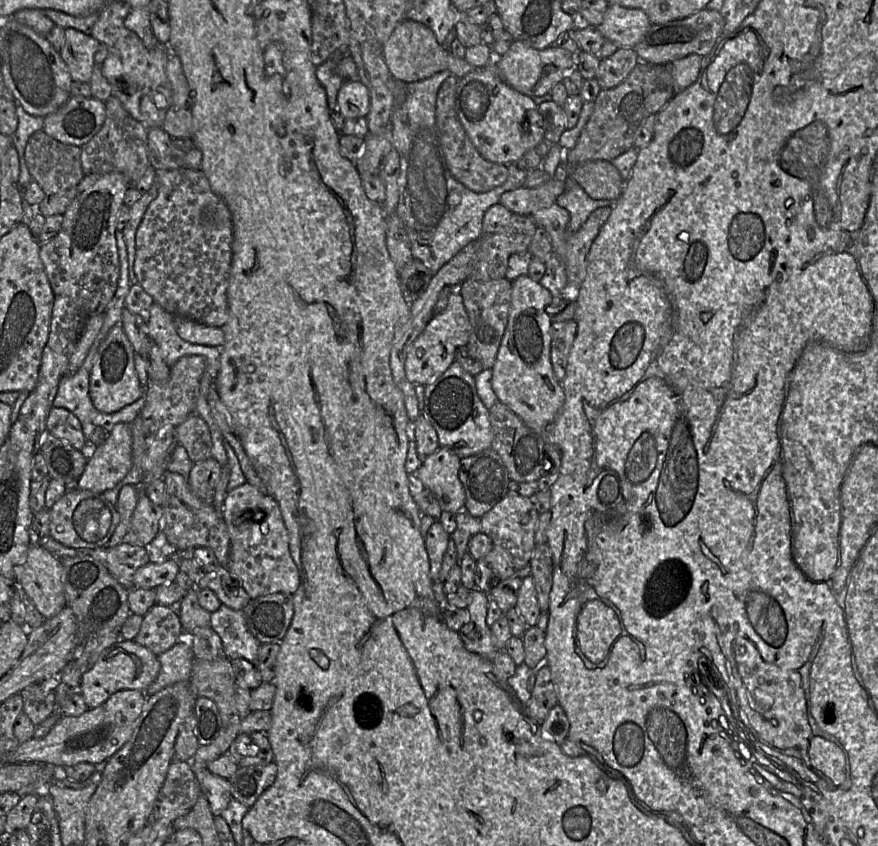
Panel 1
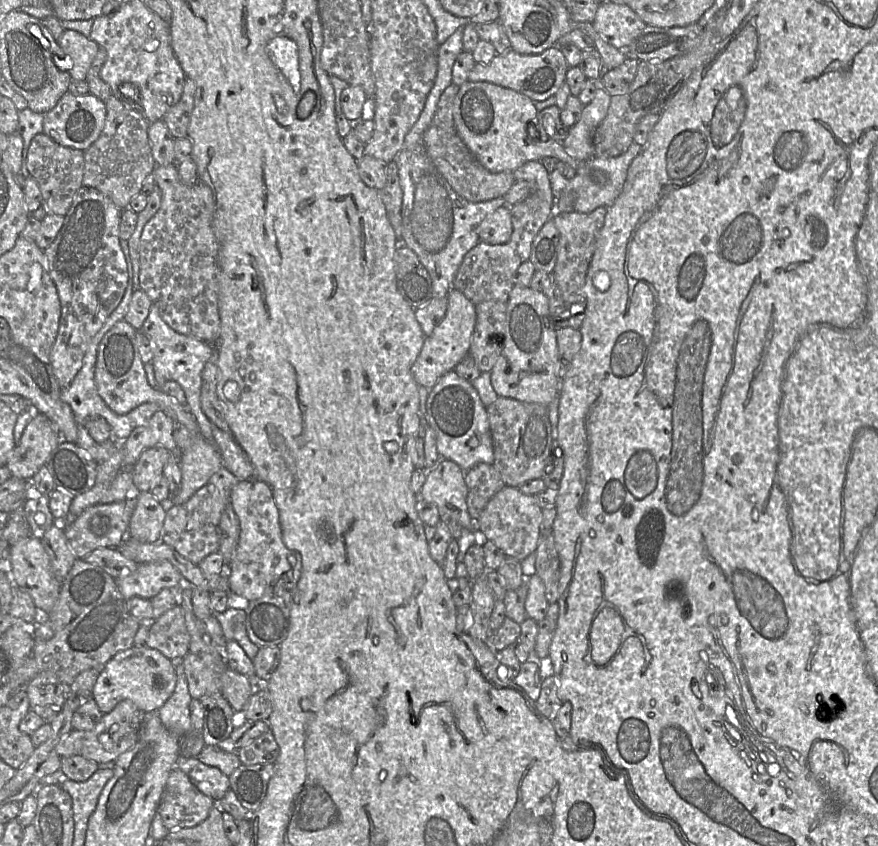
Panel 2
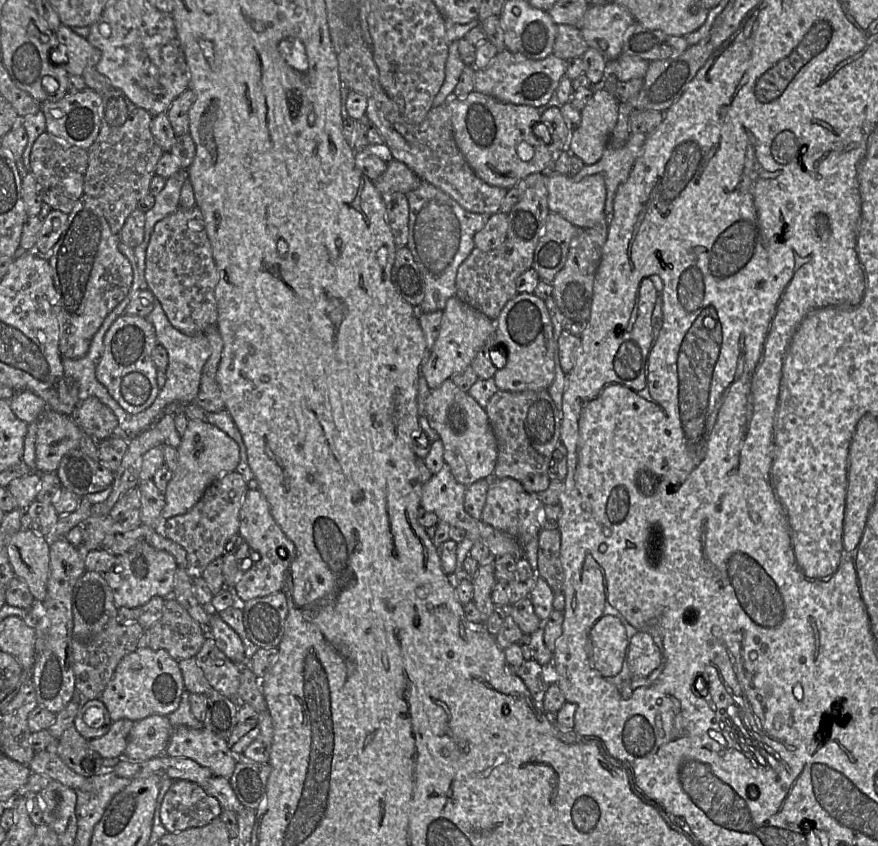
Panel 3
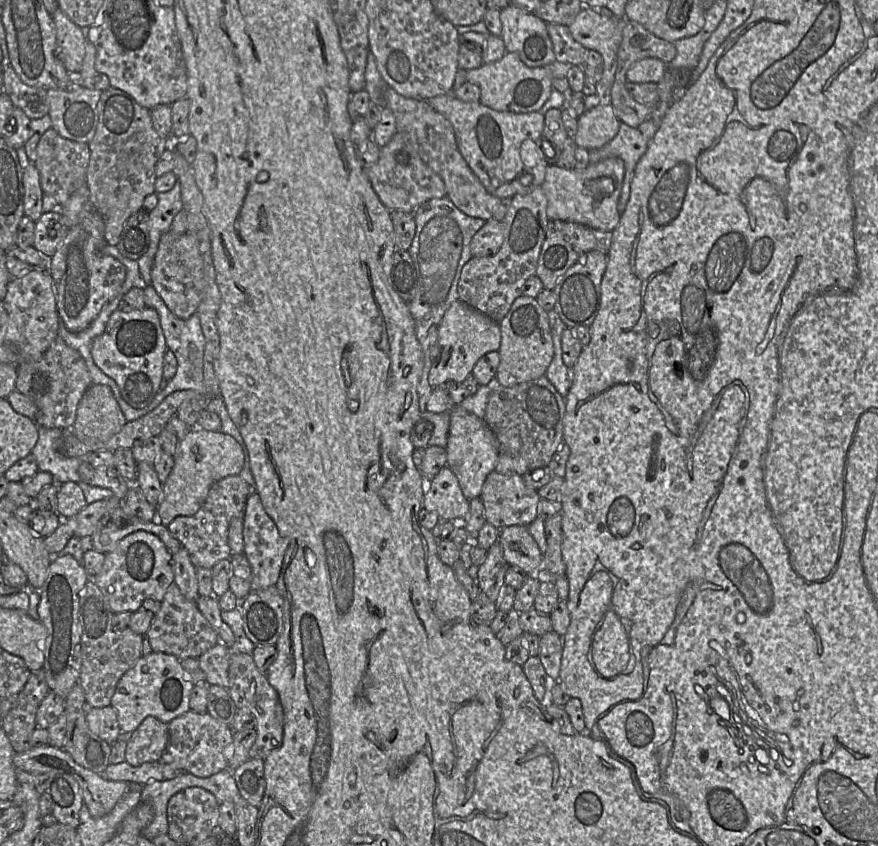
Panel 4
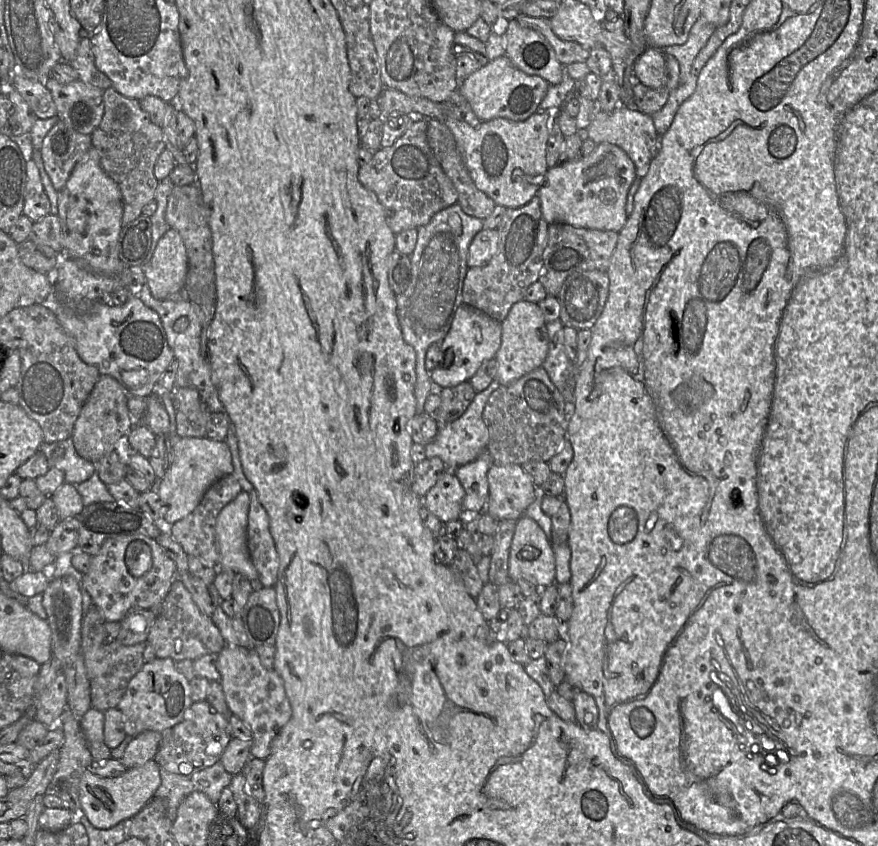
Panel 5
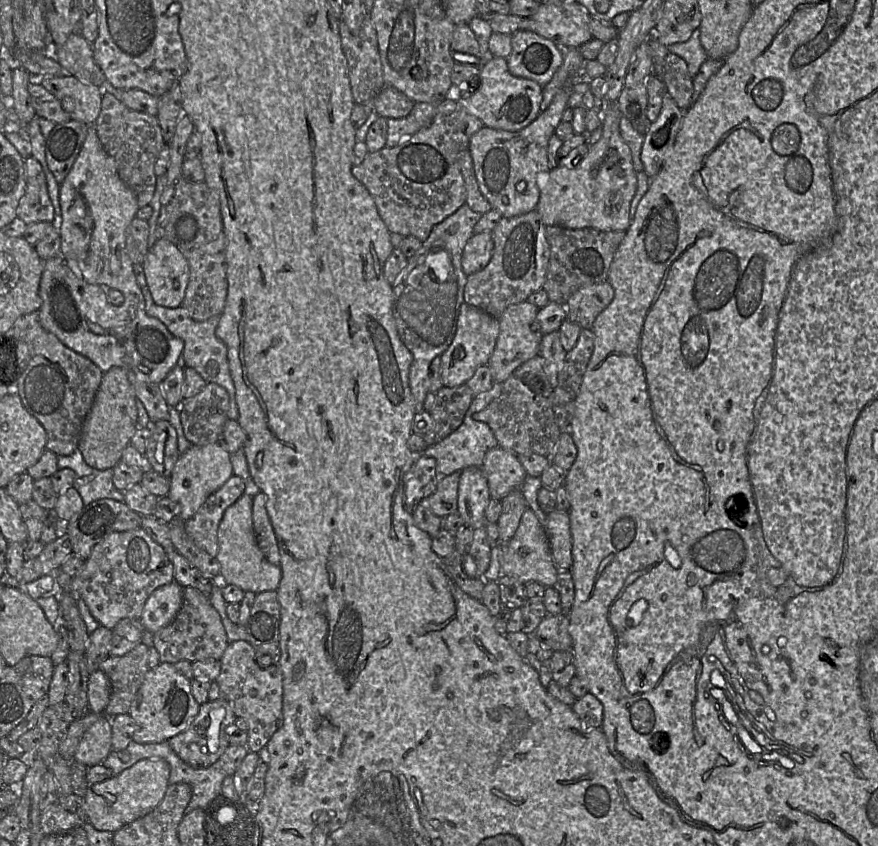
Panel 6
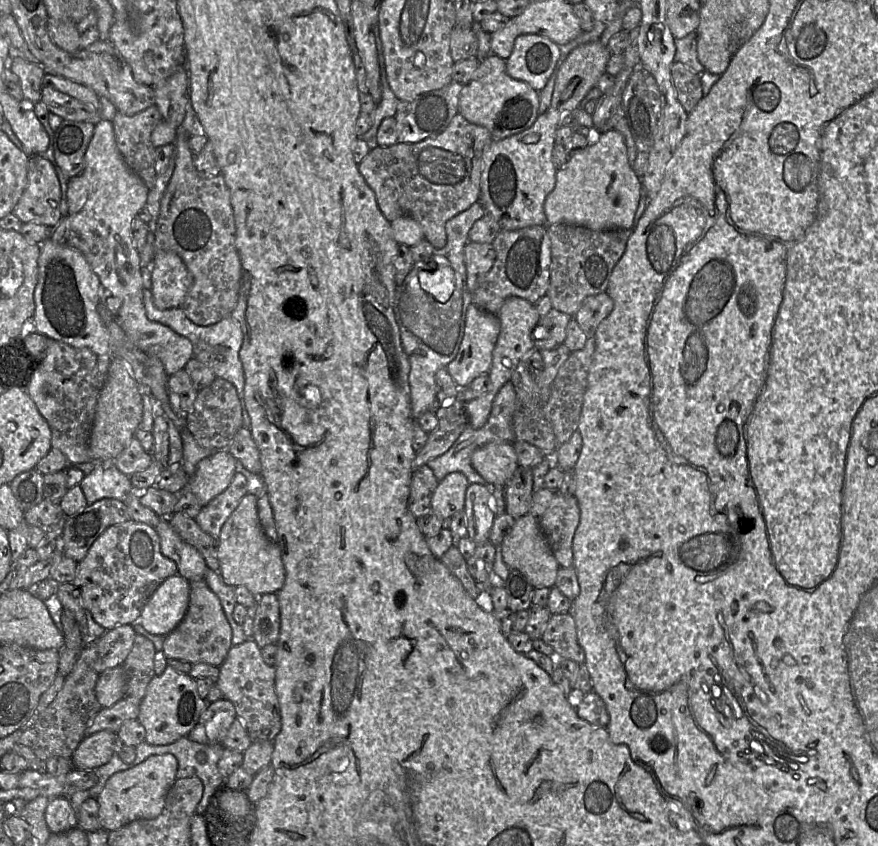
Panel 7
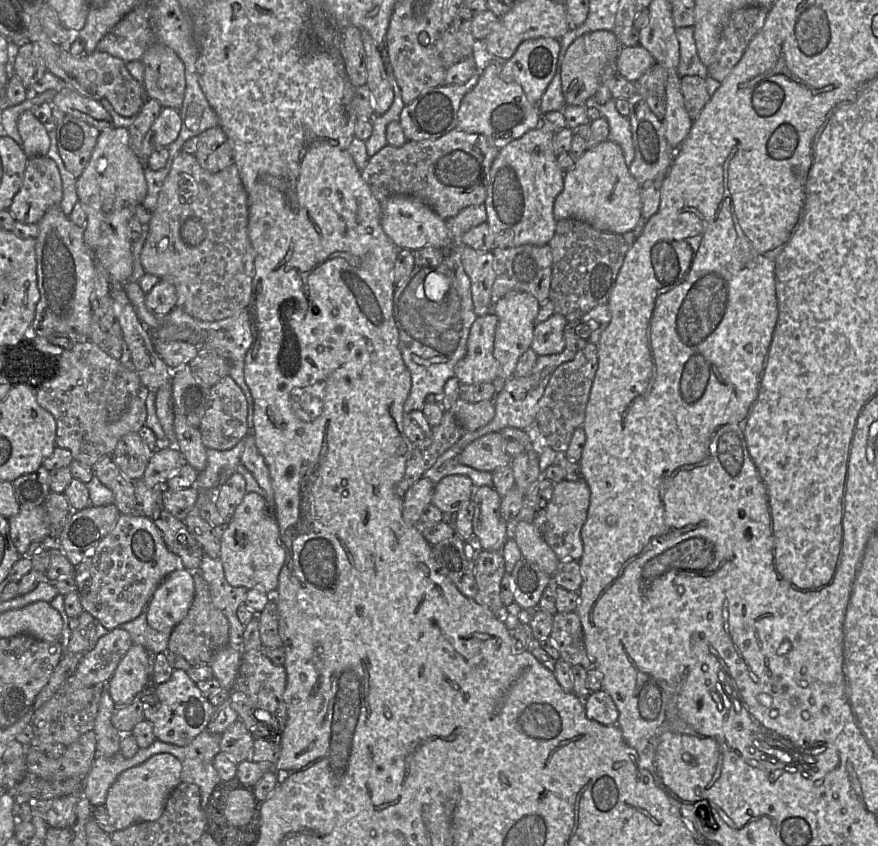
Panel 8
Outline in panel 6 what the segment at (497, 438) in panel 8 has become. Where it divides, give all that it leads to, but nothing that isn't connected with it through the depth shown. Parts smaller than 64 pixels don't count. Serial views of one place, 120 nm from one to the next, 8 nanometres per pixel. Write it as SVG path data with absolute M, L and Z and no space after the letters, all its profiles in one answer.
M499 446L486 453L482 470L494 500L502 500L511 491L521 489L528 476L517 455Z

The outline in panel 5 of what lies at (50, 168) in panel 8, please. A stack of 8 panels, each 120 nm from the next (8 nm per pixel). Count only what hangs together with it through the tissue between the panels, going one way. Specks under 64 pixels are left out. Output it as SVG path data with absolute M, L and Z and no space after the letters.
M34 161L26 162L26 187L23 212L33 223L50 213L49 198L44 190L40 172Z

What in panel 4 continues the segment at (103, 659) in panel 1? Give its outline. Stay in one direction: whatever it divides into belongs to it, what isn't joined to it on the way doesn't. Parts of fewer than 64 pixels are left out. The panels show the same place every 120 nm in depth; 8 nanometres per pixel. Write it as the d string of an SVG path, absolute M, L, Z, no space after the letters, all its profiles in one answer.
M153 651L141 656L120 678L111 698L110 705L117 712L121 732L131 734L149 716L168 724L188 712L193 685L175 655Z

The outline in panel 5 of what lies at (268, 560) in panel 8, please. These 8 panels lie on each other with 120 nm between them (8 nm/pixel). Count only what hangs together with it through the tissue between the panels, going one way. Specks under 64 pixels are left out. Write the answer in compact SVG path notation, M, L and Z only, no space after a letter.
M242 491L220 512L216 522L220 550L219 568L232 570L258 584L258 572L247 547L250 494Z

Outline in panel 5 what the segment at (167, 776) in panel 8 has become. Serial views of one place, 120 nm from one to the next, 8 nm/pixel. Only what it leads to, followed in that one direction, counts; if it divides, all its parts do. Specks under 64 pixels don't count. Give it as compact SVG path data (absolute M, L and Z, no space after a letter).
M154 759L110 778L97 776L92 769L87 769L80 780L82 813L94 827L98 829L112 828L138 814L154 798L160 783L160 767Z

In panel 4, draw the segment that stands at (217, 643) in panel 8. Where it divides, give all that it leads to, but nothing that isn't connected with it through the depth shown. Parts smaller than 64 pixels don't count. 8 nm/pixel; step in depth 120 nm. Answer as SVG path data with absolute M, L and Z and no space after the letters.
M173 582L161 600L161 607L145 634L154 652L175 655L178 659L198 658L220 642L215 630L201 614L195 602L189 601Z

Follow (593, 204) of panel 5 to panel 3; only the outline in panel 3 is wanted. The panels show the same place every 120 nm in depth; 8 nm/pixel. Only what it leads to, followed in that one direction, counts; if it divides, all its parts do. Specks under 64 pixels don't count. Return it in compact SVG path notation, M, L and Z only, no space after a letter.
M555 172L547 173L548 208L580 229L587 229L606 223L605 200L606 185L602 174L593 174L580 181L574 181L570 175Z

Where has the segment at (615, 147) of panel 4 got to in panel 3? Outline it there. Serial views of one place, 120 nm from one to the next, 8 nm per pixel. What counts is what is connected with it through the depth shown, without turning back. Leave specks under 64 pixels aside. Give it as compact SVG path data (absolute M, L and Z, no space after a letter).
M630 133L626 144L619 149L606 146L602 157L594 164L584 167L574 176L574 181L593 174L602 174L606 185L605 216L607 225L613 214L614 198L618 187L624 183L642 151L647 135Z

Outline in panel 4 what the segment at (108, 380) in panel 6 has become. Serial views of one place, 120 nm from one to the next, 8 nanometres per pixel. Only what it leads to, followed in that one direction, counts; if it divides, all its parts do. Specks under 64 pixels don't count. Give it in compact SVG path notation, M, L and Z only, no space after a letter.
M93 384L78 404L73 432L79 439L106 441L117 434L126 423L111 388Z

